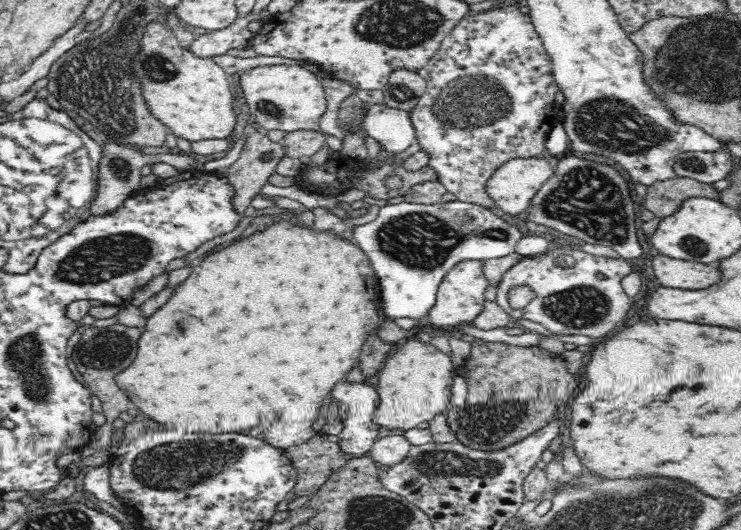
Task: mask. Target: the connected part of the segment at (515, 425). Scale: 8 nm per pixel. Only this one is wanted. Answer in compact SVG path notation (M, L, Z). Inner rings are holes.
M479 340L479 344L471 348L468 360L456 367L456 373L466 380L468 397L462 406L454 406L452 410L444 413L449 430L457 438L457 442L470 451L486 454L509 450L520 444L527 436L544 428L553 417L554 411L572 399L577 388L576 378L570 372L566 360L558 354L544 350L540 344L510 346Z

